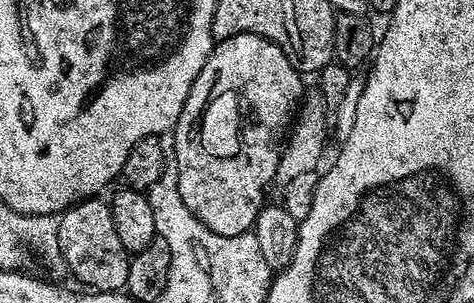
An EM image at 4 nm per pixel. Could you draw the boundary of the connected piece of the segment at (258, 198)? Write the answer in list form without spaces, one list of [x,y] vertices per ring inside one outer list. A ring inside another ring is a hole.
[[[255,33],[230,37],[212,48],[173,130],[181,199],[196,219],[209,227],[209,231],[232,237],[246,233],[254,226],[260,209],[265,205],[263,188],[271,180],[274,182],[279,172],[280,145],[300,108],[304,96],[303,81],[281,47]]]

